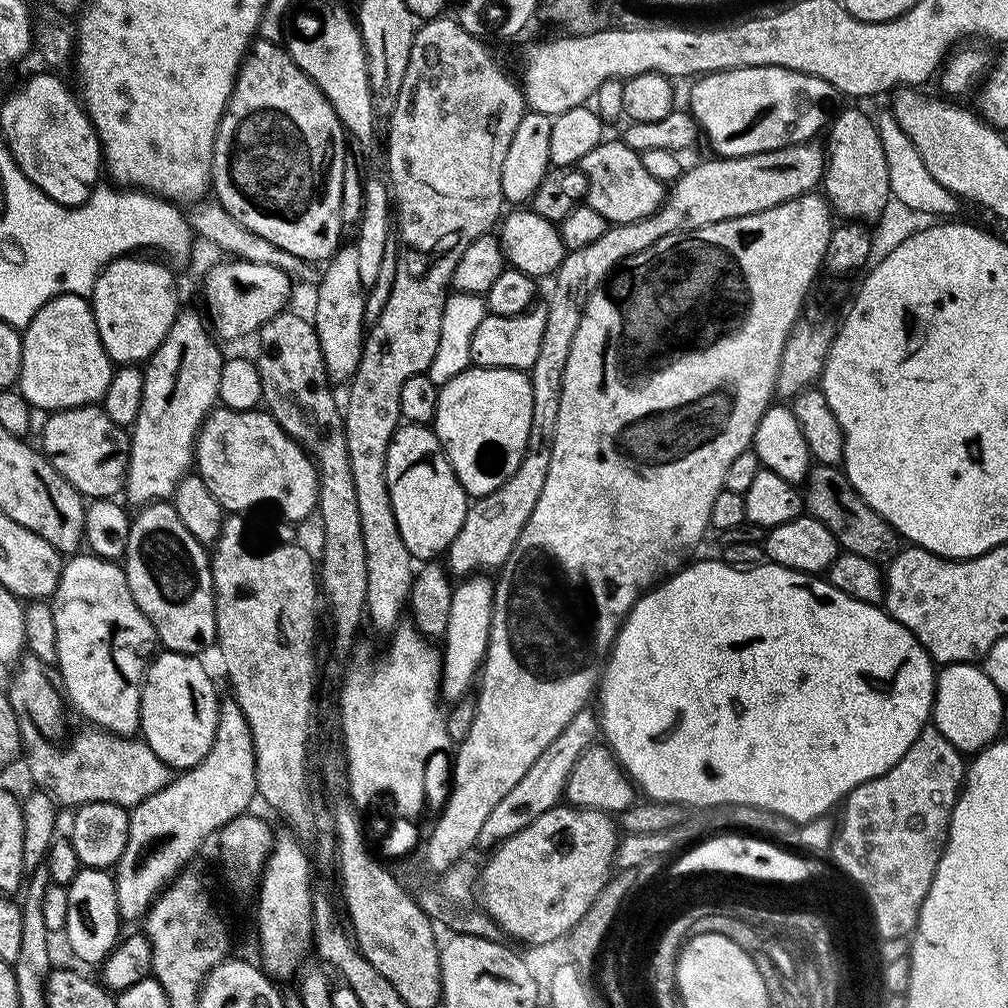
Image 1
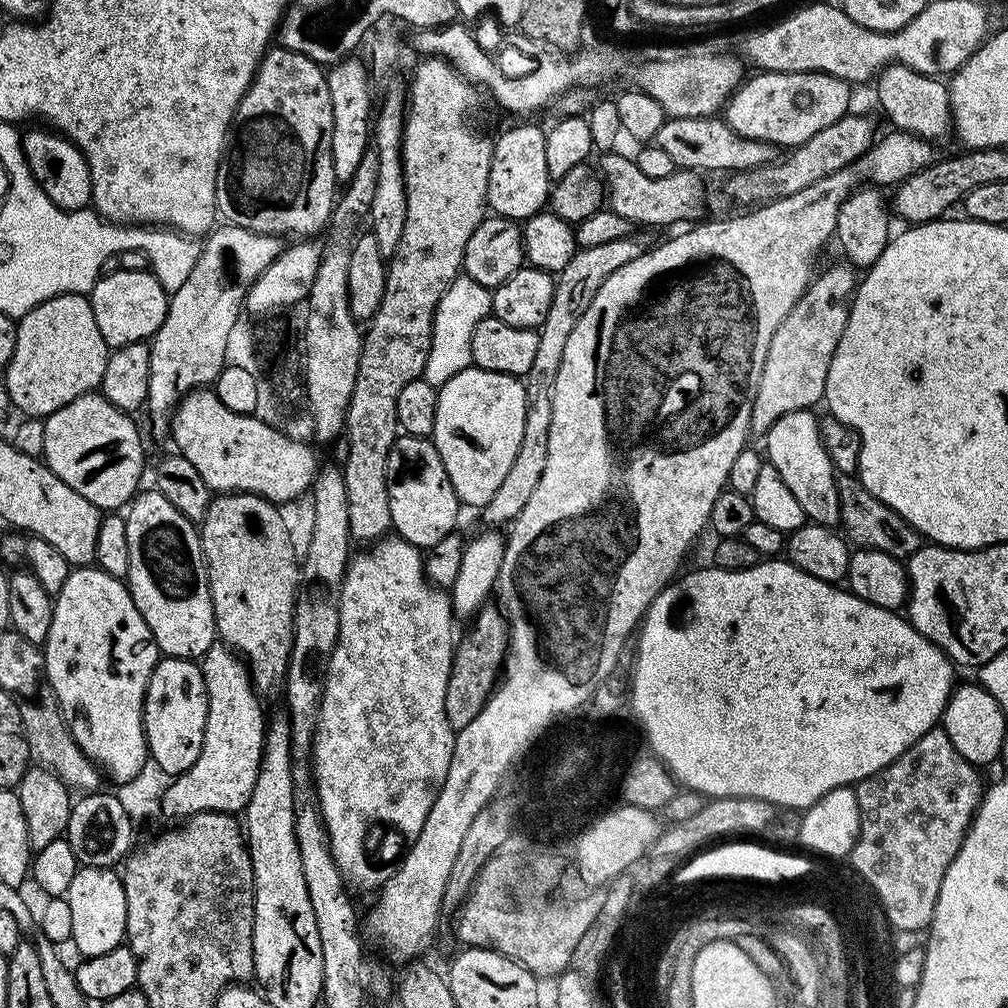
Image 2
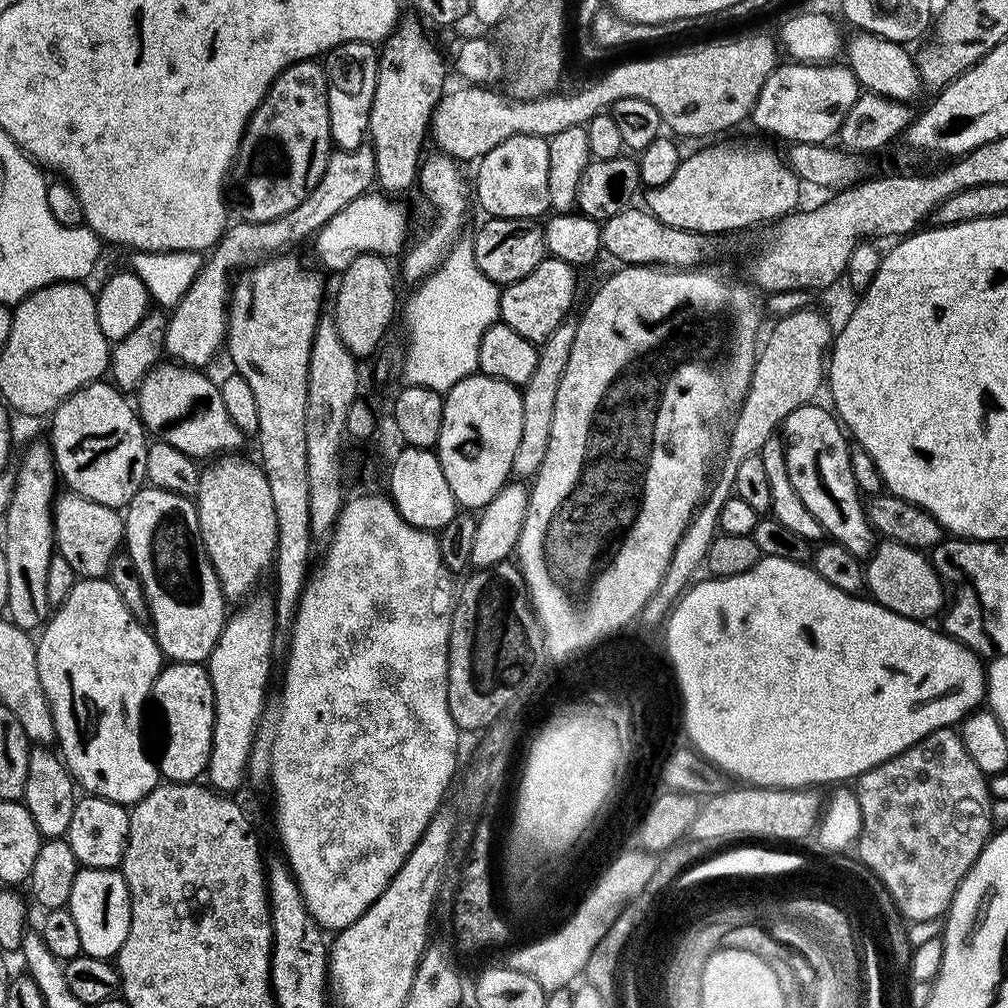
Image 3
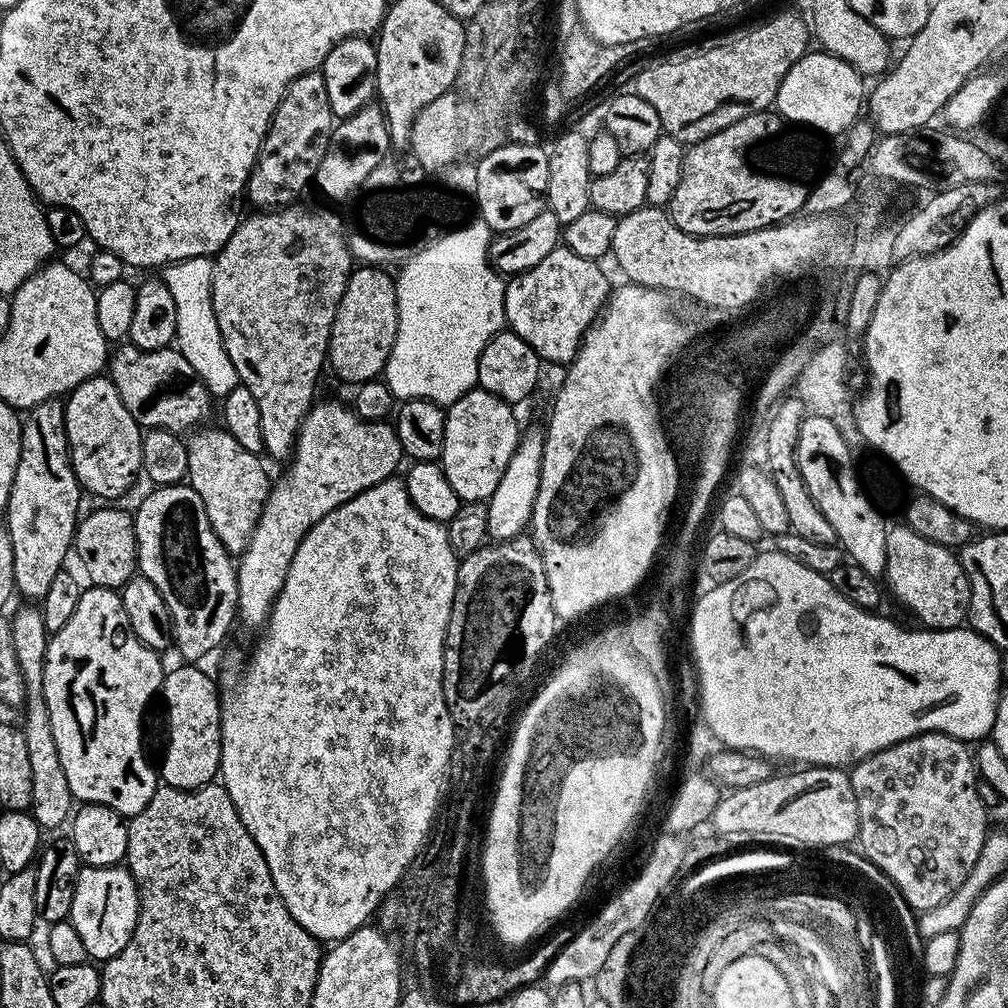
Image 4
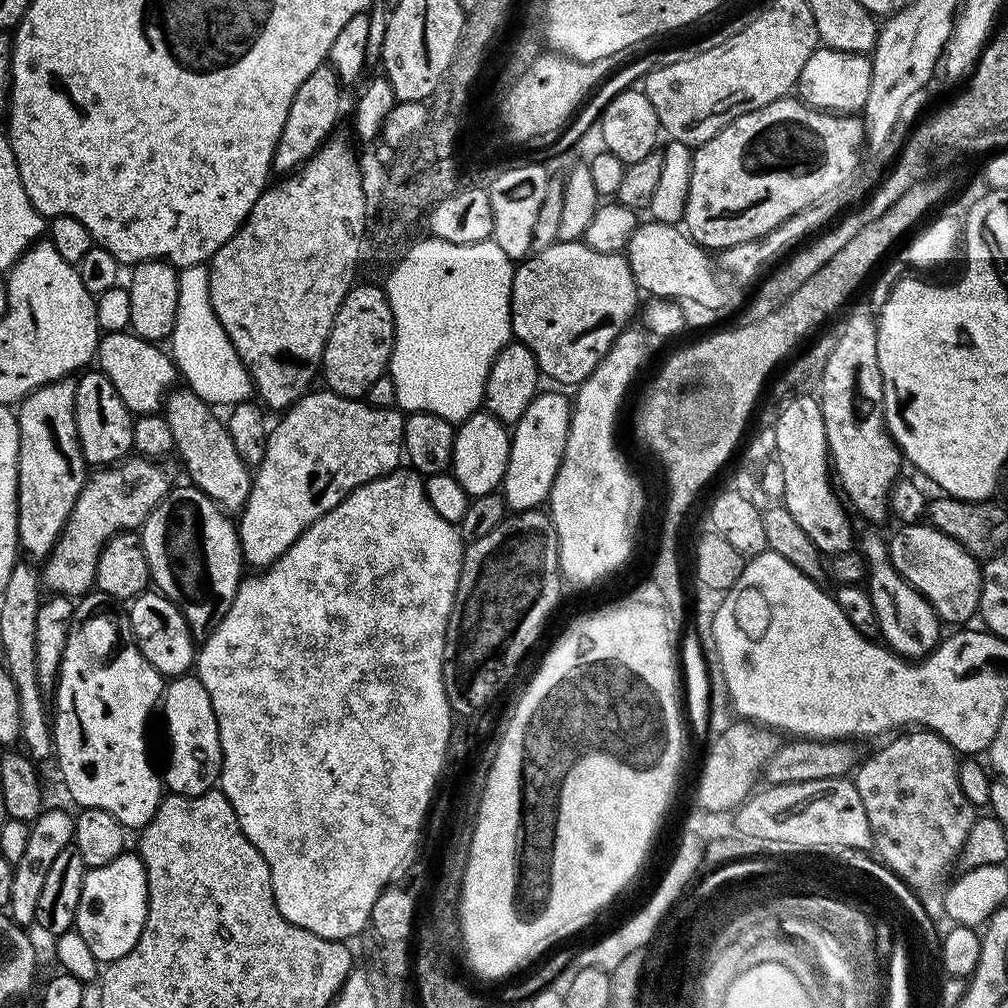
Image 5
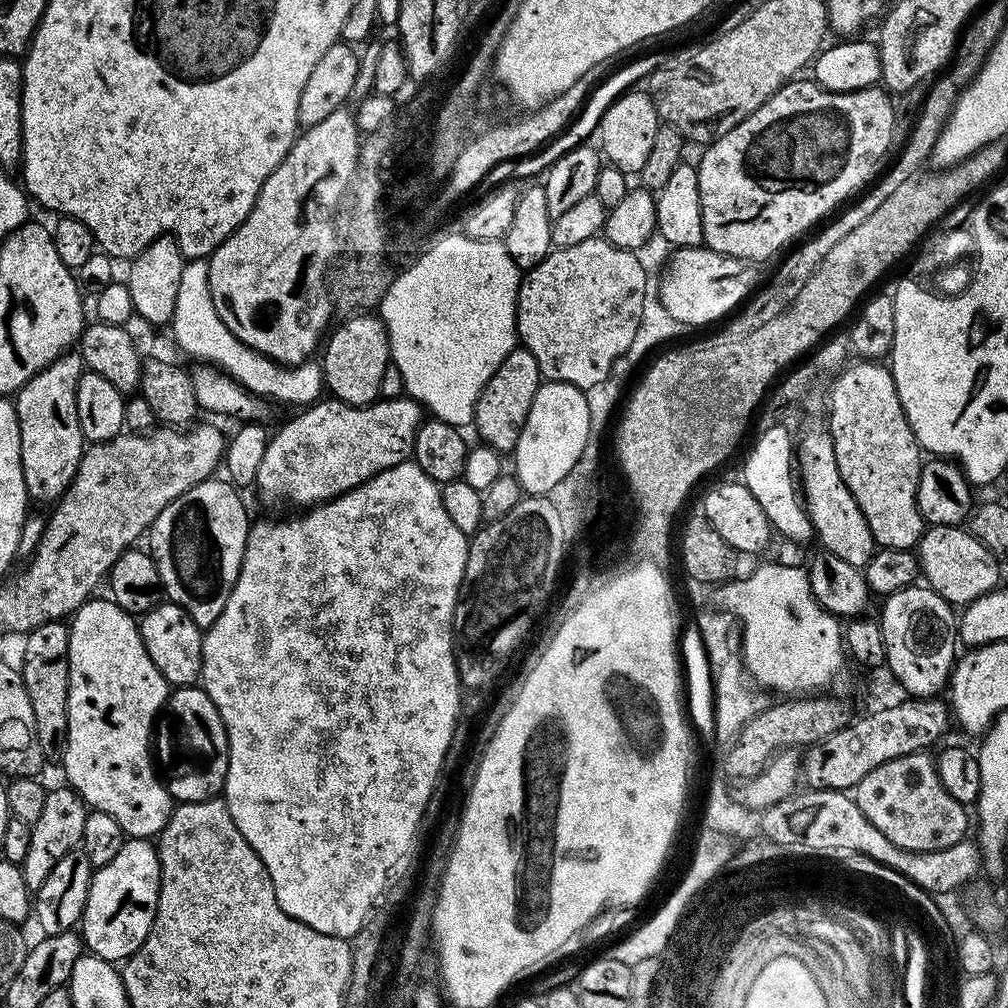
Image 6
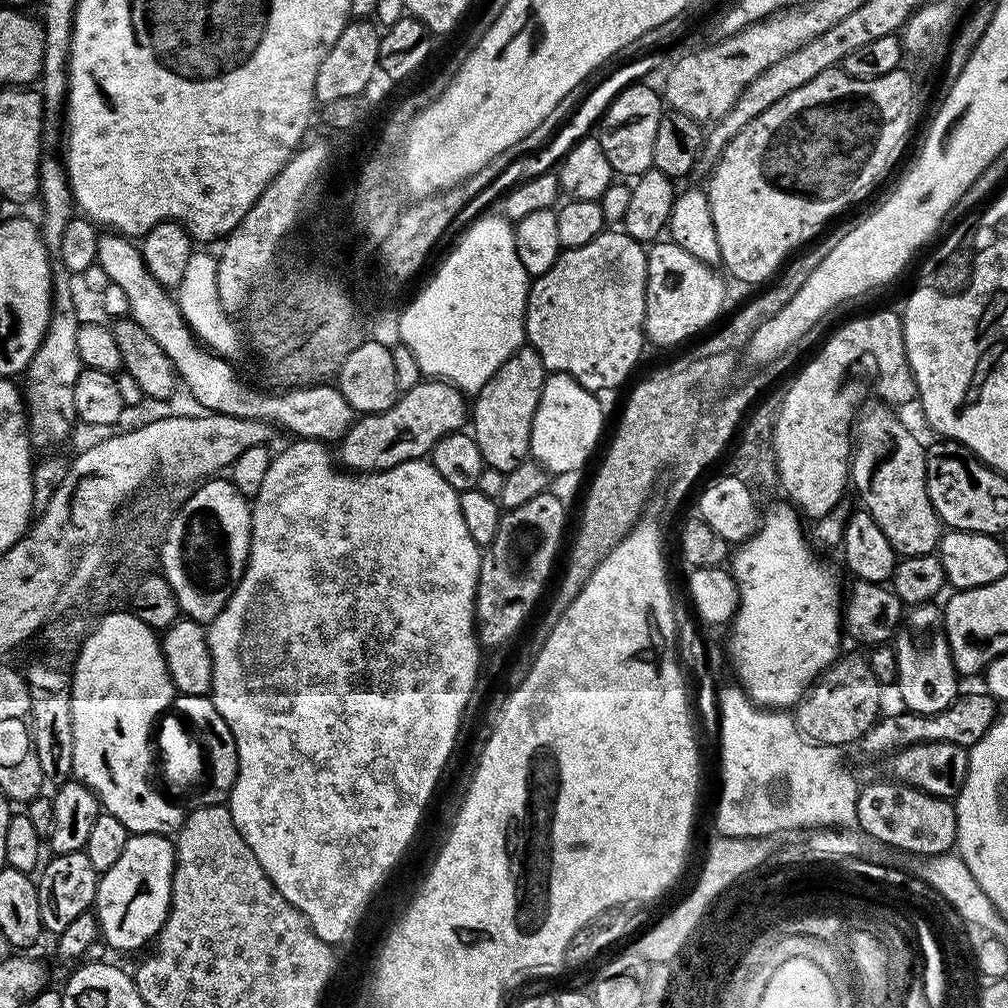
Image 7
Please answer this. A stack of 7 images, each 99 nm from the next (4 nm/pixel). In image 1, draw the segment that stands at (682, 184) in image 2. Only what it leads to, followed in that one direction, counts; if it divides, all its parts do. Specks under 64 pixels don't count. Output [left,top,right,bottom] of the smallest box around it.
[578,139,665,225]

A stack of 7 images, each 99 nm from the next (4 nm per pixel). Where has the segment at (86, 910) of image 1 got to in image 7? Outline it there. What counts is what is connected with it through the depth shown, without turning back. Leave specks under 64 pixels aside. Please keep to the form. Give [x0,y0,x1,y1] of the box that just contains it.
[94,832,176,952]

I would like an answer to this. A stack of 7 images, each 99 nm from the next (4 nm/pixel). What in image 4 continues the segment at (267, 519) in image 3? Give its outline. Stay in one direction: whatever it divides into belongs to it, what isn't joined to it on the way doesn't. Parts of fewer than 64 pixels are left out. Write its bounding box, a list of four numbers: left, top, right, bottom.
[186,427,270,554]

